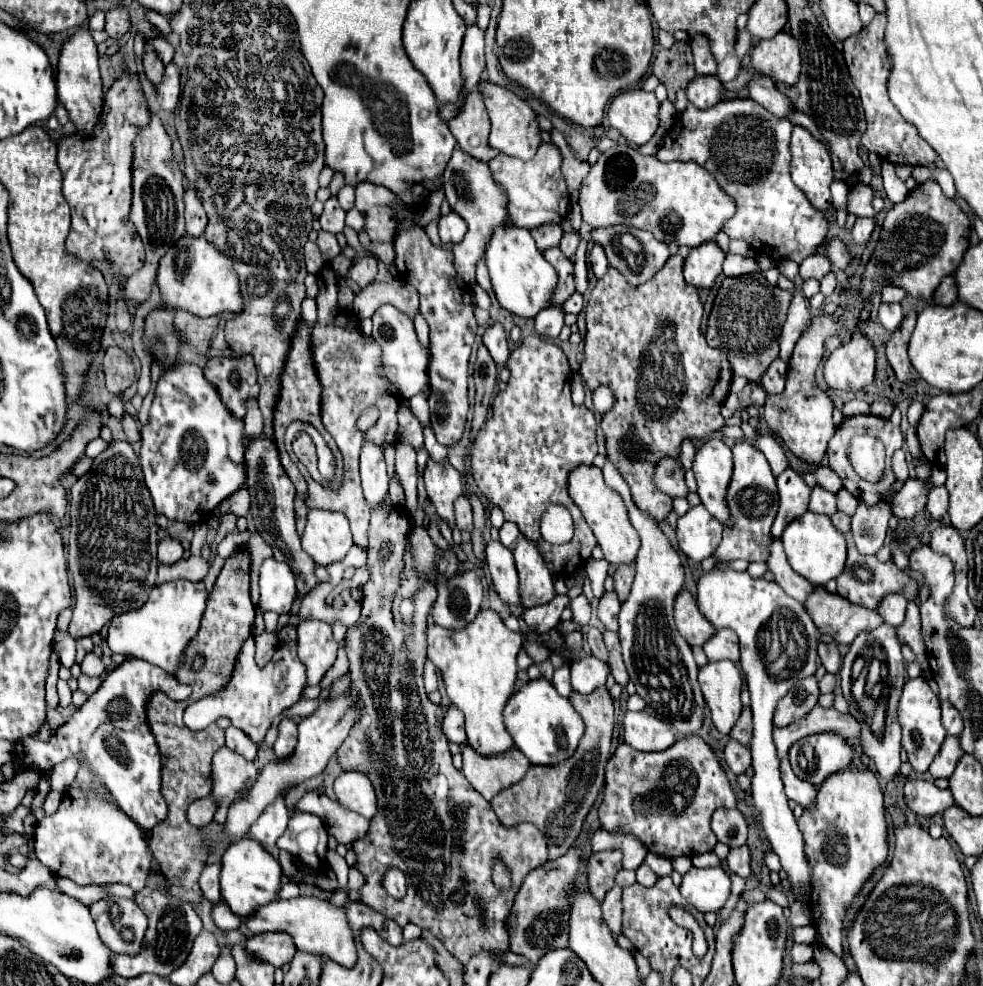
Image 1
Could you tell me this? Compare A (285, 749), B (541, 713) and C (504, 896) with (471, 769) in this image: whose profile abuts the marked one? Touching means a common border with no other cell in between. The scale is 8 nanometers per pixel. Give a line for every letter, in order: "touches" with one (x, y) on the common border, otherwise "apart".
A: apart
B: touches (523, 754)
C: touches (473, 786)

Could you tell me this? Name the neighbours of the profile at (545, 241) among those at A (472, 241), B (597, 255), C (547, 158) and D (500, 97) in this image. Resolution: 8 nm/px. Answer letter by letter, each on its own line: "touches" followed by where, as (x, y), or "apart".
A: apart
B: apart
C: touches (543, 223)
D: apart

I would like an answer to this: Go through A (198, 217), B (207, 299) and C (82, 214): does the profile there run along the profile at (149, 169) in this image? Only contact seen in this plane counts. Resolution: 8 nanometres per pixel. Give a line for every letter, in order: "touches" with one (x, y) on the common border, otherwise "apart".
A: touches (184, 208)
B: touches (173, 245)
C: touches (130, 197)

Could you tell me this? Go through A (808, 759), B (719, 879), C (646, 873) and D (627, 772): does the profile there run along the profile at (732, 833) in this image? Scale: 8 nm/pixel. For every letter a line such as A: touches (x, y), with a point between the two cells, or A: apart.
A: apart
B: apart
C: apart
D: touches (710, 818)

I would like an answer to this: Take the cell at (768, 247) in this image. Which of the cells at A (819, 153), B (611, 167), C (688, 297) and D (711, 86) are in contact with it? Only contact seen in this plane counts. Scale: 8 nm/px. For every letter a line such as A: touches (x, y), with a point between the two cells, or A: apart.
A: touches (793, 181)
B: touches (713, 178)
C: apart
D: touches (703, 109)

